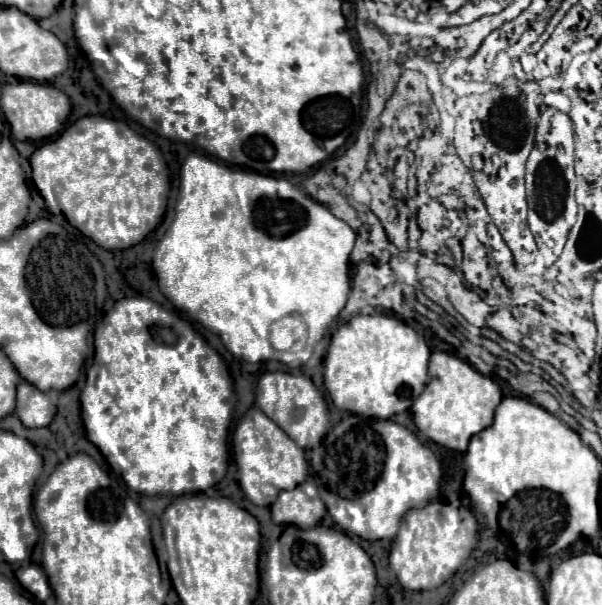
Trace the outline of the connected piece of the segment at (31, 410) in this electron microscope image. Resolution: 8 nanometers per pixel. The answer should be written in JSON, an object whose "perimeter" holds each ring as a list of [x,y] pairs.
{"perimeter":[[[21,381],[17,385],[17,415],[25,427],[45,427],[55,415],[55,405],[43,391]]]}

